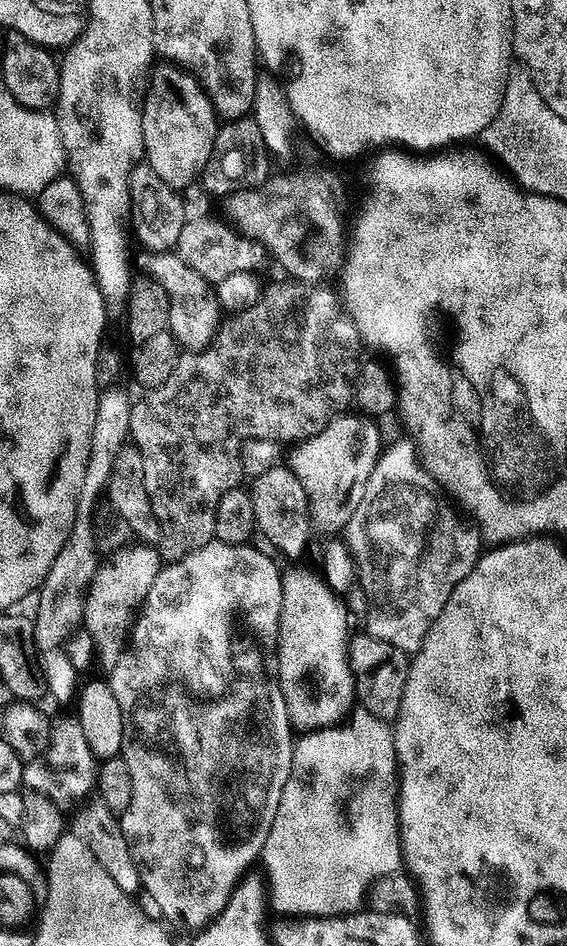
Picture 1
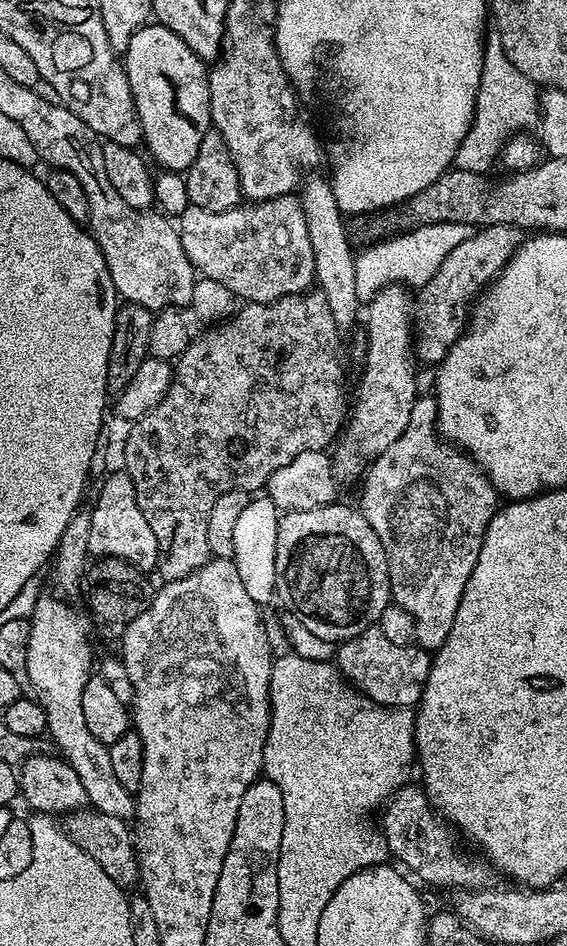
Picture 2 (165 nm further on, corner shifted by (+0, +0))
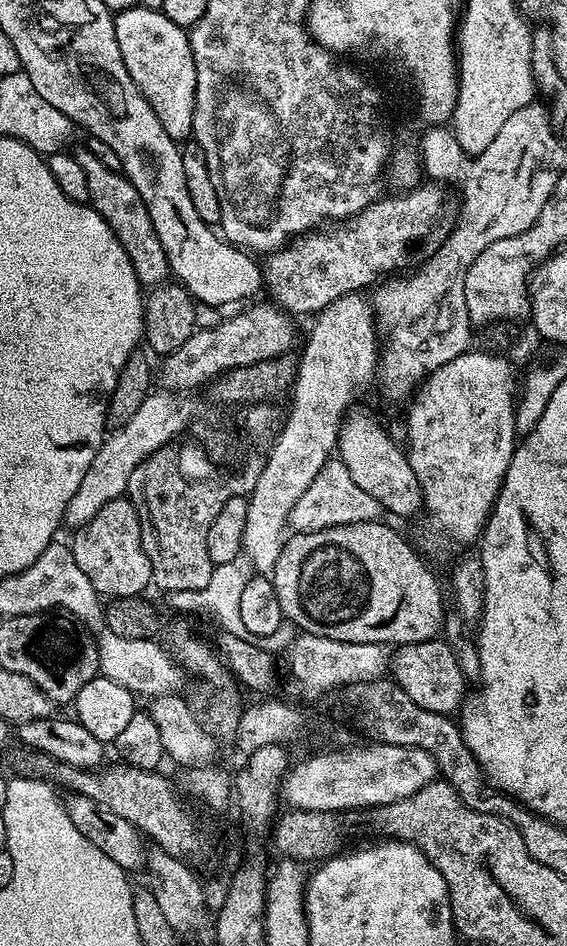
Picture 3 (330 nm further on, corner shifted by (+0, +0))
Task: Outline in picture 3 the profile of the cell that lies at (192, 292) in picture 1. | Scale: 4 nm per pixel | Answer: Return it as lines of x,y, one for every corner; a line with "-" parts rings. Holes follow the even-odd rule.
87,146
75,149
74,155
78,158
82,170
86,170
86,182
90,182
91,207
95,208
98,214
102,214
110,230
114,230
114,234
122,242
141,285
155,286
165,283
170,276
168,255
166,250
162,250
162,242
158,240
154,222
150,222
146,202
142,202
138,190
134,190
123,171
106,166
106,162
96,157

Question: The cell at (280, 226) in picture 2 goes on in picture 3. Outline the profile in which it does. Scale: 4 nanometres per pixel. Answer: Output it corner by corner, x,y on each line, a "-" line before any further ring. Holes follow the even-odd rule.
421,182
414,188
400,190
395,194
397,196
385,195
357,216
351,217
346,226
337,227
340,228
337,232
305,232
303,236
295,237
294,242
271,253
267,257
268,265
265,263
262,268
266,292
268,288
269,294
273,296
269,297
285,312
297,317
304,316
307,312
319,314
340,296
359,293
364,290
360,288
367,284
375,285
382,278
379,276
394,271
407,258
408,247
418,243
423,236
431,234
432,227
436,224
436,215
440,212
440,188
436,184

